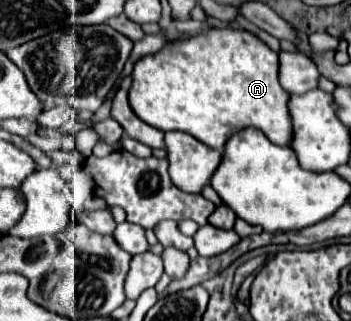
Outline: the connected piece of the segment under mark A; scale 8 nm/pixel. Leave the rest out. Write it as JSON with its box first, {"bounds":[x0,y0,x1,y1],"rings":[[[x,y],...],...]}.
{"bounds":[129,29,293,151],"rings":[[[209,29],[205,35],[171,43],[155,55],[141,57],[133,67],[129,103],[145,123],[161,131],[191,133],[201,143],[219,151],[225,149],[231,135],[247,127],[263,131],[279,147],[289,147],[293,141],[289,93],[279,83],[279,55],[245,29]]]}

